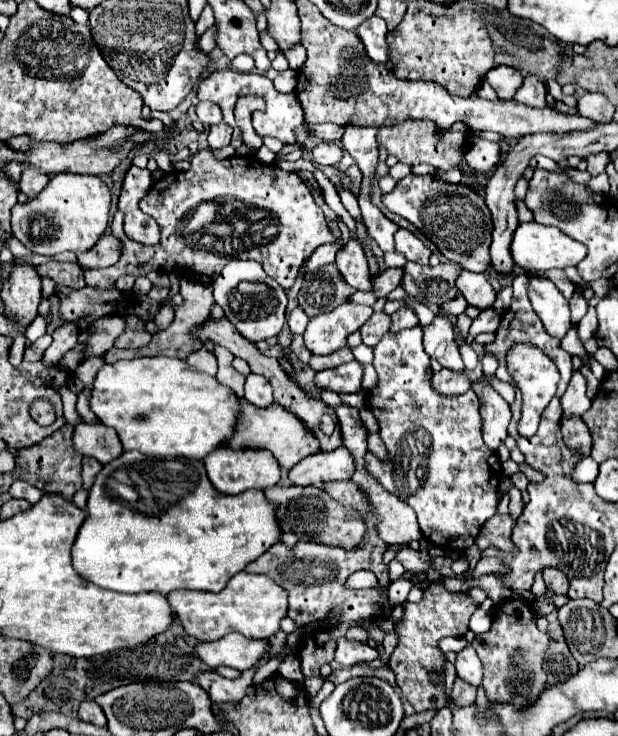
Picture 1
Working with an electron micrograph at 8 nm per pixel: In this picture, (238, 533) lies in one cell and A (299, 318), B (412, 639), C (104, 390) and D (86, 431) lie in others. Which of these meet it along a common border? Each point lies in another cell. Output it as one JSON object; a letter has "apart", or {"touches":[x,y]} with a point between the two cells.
{"A":"apart","B":"apart","C":{"touches":[189,458]},"D":{"touches":[113,459]}}

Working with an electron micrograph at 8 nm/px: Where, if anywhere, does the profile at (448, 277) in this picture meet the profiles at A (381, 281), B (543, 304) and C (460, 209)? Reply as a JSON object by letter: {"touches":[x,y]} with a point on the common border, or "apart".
{"A":{"touches":[402,275]},"B":"apart","C":{"touches":[457,263]}}

